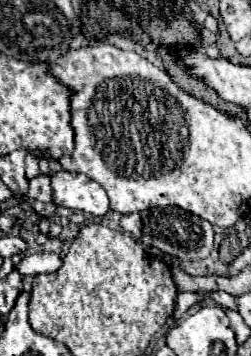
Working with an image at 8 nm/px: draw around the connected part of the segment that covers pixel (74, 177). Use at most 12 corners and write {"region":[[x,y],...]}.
{"region":[[54,173],[56,205],[104,217],[106,191],[86,175]]}

